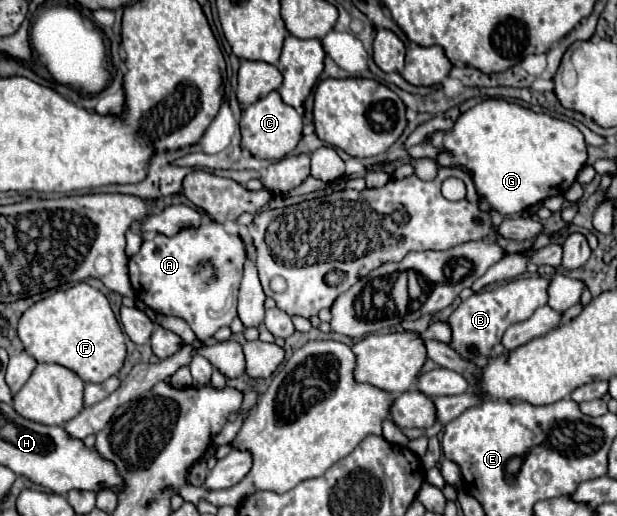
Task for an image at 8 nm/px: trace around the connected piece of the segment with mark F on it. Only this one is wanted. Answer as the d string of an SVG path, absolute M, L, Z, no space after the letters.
M79 282L73 288L55 290L37 304L33 304L19 320L19 338L25 346L25 352L33 356L37 362L61 364L77 372L77 376L83 382L93 384L101 384L107 378L115 376L121 370L127 354L126 335L109 306L109 300L99 290L91 288L85 282Z

